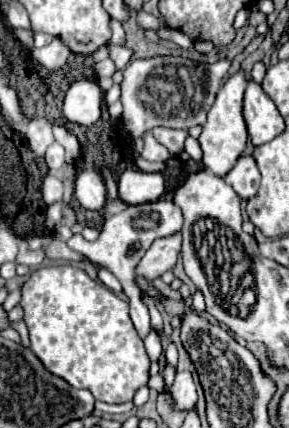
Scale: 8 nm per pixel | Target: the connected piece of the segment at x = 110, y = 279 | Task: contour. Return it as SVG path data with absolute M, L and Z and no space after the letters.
M102 268L102 270L100 270L98 278L100 278L100 280L102 280L110 290L114 290L116 294L122 294L122 286L120 286L120 282L116 280L116 276L114 276L114 274L106 272L106 268Z

